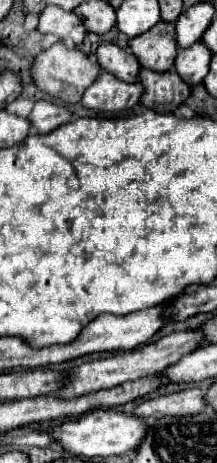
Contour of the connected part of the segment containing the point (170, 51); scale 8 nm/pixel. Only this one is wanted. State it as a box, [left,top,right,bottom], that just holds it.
[129,21,179,71]

